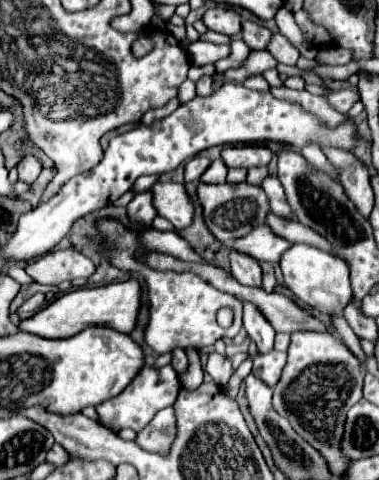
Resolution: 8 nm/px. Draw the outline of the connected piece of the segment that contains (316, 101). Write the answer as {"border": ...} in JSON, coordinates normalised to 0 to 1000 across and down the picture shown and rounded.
{"border":[[[741,177],[741,181],[715,181],[710,190],[720,194],[720,202],[752,202],[752,206],[763,206],[763,210],[789,210],[789,219],[799,219],[799,227],[810,227],[815,235],[831,235],[831,240],[836,240],[847,252],[858,252],[858,256],[889,260],[894,252],[910,248],[905,235],[884,231],[884,227],[868,219],[868,210],[863,210],[858,198],[821,198],[821,194],[805,190],[805,185],[784,190],[784,185],[763,185],[763,181],[752,181],[752,177]]]}

